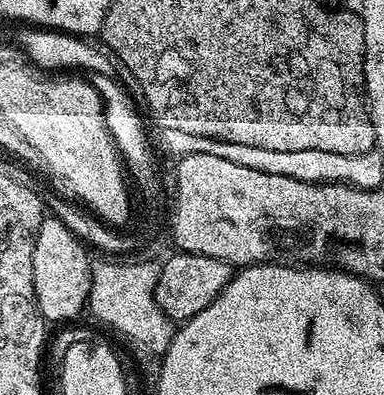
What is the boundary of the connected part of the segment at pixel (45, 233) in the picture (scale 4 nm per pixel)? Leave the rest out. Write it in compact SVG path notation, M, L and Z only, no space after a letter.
M54 216L42 217L41 223L39 224L39 232L35 236L35 256L33 257L33 279L35 280L35 300L39 304L39 312L45 318L46 323L53 324L53 322L65 322L61 324L69 324L69 321L76 316L77 313L84 311L86 309L89 300L89 289L91 288L92 282L92 272L91 267L91 257L89 258L90 251L81 239L77 238L75 232L67 228L66 224L60 222L60 220Z

